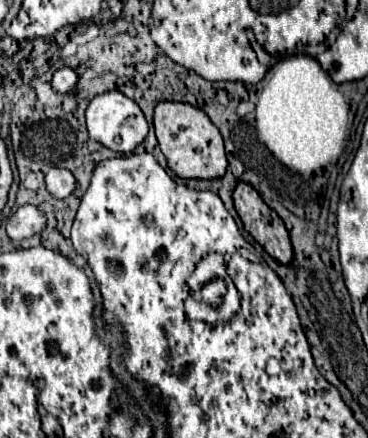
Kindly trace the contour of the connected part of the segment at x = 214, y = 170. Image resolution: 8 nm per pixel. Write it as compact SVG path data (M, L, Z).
M161 101L155 107L155 115L153 115L153 125L155 125L155 135L159 141L159 147L163 151L163 155L167 157L167 165L171 167L171 171L183 179L215 179L221 177L227 169L227 157L225 157L225 149L223 149L223 137L219 133L219 129L211 123L211 119L205 115L205 111L189 105L189 103L179 103L179 101Z

